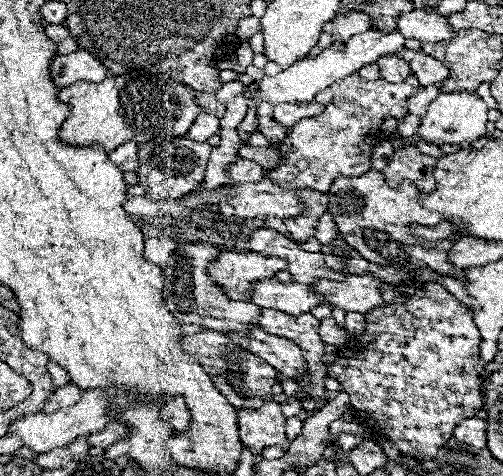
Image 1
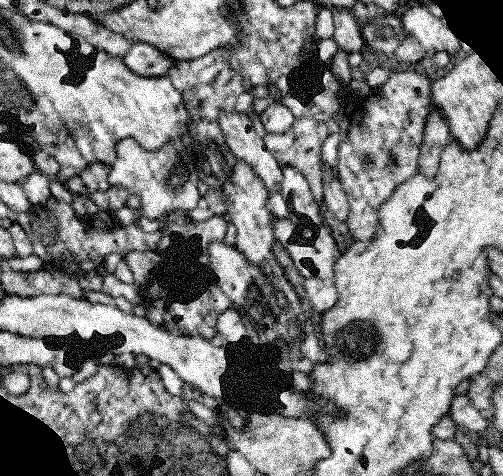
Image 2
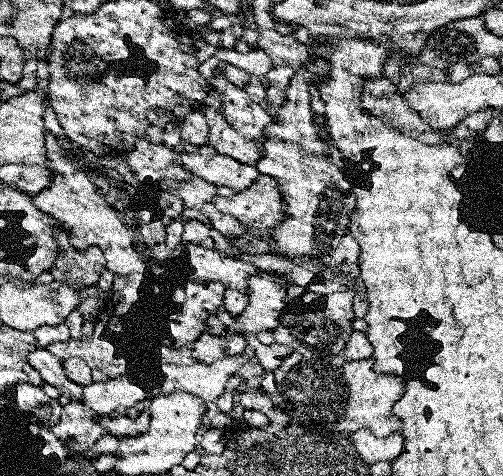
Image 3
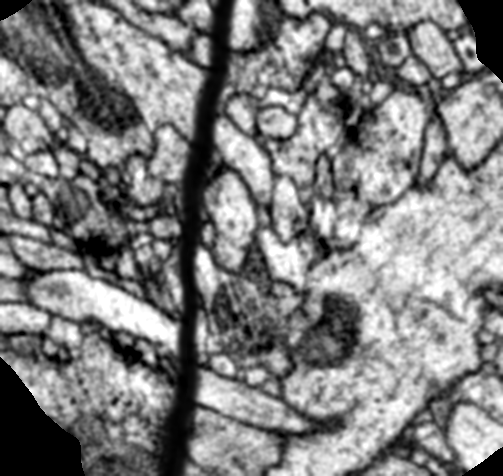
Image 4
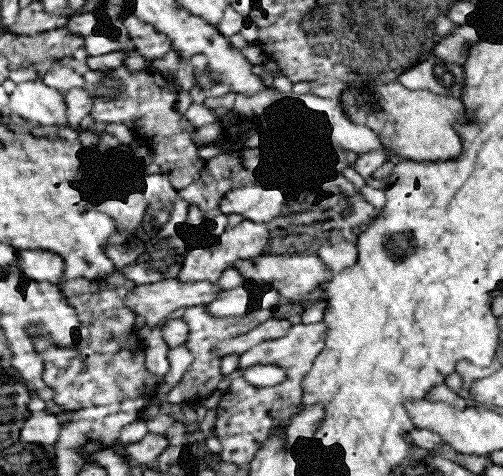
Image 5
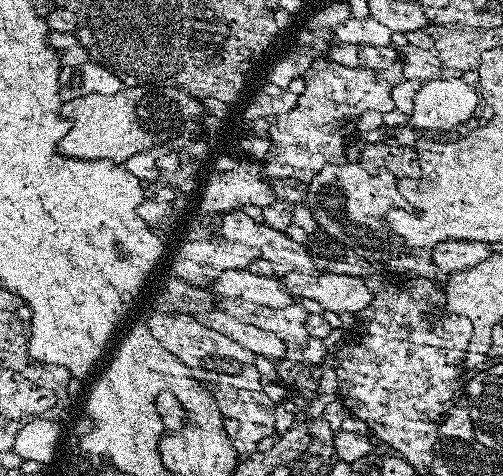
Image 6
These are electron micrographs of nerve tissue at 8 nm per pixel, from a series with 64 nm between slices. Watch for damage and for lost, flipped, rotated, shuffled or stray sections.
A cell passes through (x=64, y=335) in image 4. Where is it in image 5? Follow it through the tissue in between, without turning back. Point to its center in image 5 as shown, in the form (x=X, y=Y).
(x=230, y=23)

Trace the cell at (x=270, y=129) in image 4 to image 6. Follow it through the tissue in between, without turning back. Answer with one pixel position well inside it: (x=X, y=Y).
(x=318, y=327)

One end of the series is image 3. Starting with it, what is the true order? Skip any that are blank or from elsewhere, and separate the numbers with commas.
3, 1, 6, 5, 2, 4

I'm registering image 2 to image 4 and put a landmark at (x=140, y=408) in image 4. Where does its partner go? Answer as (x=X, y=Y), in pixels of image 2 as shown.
(x=135, y=422)

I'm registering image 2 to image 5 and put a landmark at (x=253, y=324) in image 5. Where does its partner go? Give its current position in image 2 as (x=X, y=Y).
(x=319, y=185)

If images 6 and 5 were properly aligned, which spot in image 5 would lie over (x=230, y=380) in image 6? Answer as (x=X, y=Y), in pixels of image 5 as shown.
(x=257, y=388)

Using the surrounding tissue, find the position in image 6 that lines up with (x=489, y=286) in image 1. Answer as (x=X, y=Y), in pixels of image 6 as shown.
(x=483, y=283)

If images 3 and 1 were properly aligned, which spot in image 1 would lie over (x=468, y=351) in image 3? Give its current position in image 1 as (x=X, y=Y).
(x=15, y=177)

